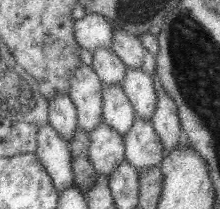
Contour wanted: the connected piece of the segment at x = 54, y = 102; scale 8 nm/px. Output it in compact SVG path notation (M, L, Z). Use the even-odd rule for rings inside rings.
M67 93L49 99L49 122L59 137L71 142L78 126L75 103Z

